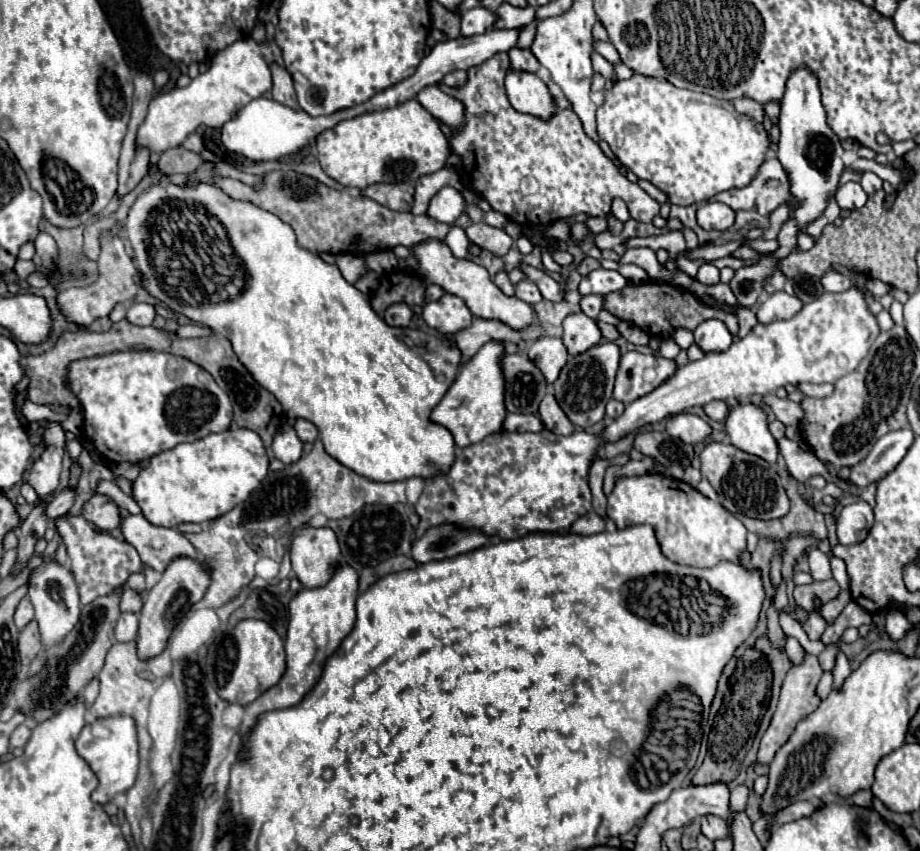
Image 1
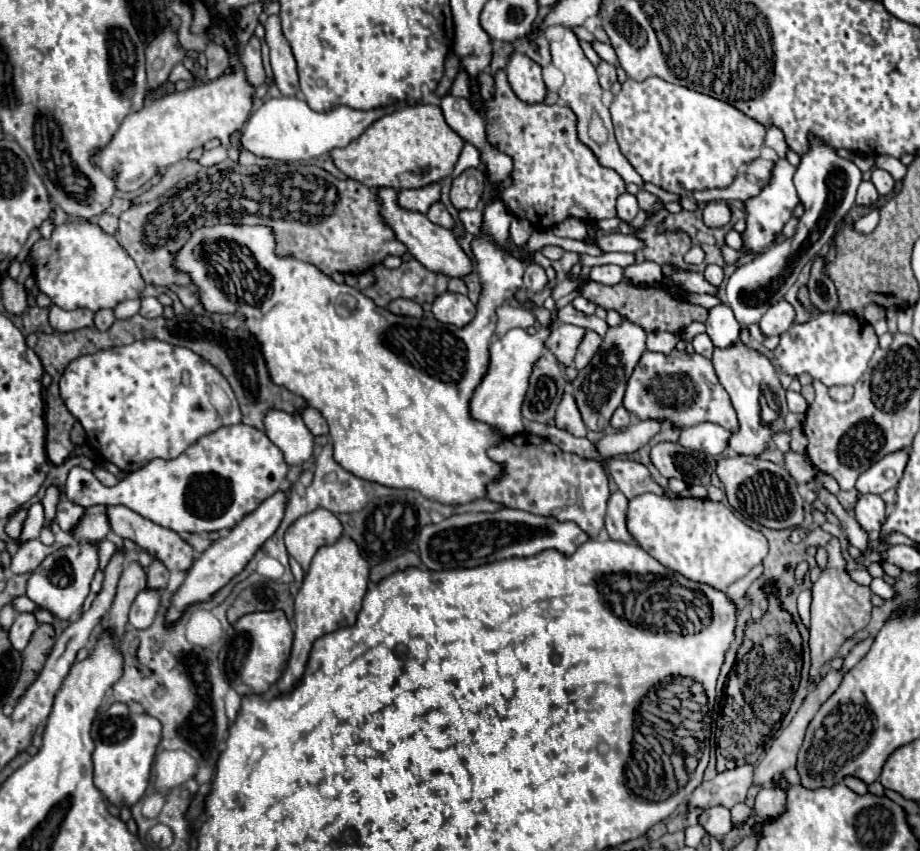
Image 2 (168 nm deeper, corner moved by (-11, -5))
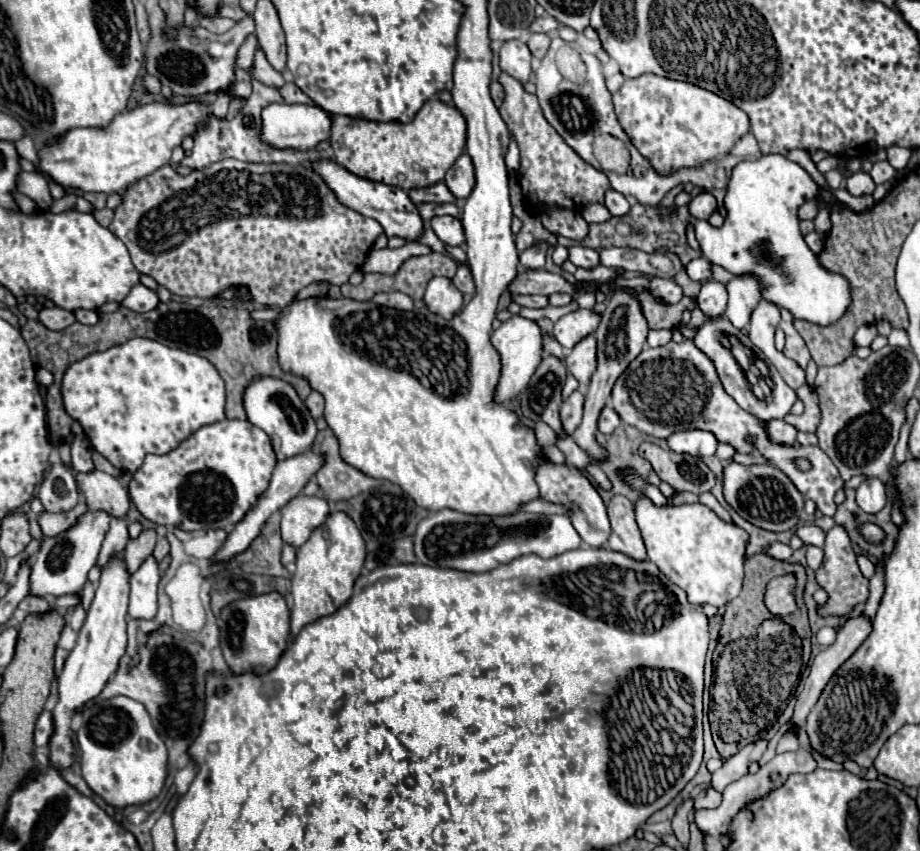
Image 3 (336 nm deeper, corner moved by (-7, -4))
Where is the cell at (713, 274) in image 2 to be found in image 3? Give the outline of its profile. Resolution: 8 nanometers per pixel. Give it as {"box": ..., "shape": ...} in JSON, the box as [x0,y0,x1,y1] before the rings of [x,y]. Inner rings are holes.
{"box":[686,257,712,281],"shape":[[[698,257],[698,259],[692,259],[688,265],[686,265],[686,273],[692,281],[708,281],[712,279],[712,265],[710,261],[706,261],[704,257]]]}

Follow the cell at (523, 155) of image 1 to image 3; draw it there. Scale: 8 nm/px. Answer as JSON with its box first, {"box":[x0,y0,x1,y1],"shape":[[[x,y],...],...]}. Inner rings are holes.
{"box":[500,73,610,211],"shape":[[[502,73],[500,83],[506,91],[500,115],[520,147],[520,187],[528,207],[538,207],[538,211],[542,211],[544,207],[564,207],[572,211],[582,211],[586,203],[602,203],[604,193],[610,189],[608,177],[588,165],[572,147],[566,145],[566,141],[544,119],[538,99],[526,93],[514,77]]]}

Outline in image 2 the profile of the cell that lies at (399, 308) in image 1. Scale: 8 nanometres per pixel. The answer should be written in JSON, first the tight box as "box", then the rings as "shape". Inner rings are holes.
{"box":[388,298,422,318],"shape":[[[398,298],[398,300],[390,302],[388,310],[392,314],[402,314],[402,316],[412,316],[412,318],[420,318],[422,316],[420,304],[416,304],[414,300],[406,300],[406,298]]]}

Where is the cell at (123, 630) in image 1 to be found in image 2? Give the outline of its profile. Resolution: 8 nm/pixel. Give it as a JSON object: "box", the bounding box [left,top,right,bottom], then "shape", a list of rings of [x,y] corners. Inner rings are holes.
{"box":[130,590,160,630],"shape":[[[142,590],[130,608],[130,624],[138,630],[148,628],[156,618],[158,606],[160,606],[160,592]]]}

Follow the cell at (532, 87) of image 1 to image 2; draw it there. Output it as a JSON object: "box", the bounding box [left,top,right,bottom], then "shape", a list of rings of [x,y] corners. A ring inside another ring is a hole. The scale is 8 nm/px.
{"box":[508,52,546,104],"shape":[[[514,52],[508,60],[508,82],[514,94],[526,104],[542,104],[546,98],[546,86],[542,80],[542,68],[528,56]]]}

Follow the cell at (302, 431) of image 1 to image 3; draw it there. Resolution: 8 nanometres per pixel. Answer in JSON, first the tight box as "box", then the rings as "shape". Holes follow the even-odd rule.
{"box":[304,391,324,419],"shape":[[[312,391],[312,393],[306,397],[304,403],[306,403],[306,407],[310,409],[310,413],[312,413],[314,419],[322,417],[322,413],[324,413],[324,397],[322,397],[318,391]]]}

